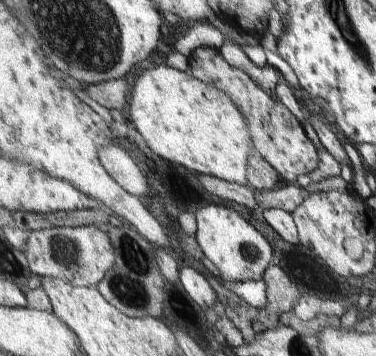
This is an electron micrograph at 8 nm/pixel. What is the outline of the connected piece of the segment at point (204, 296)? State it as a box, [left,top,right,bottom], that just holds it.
[179,266,219,309]

